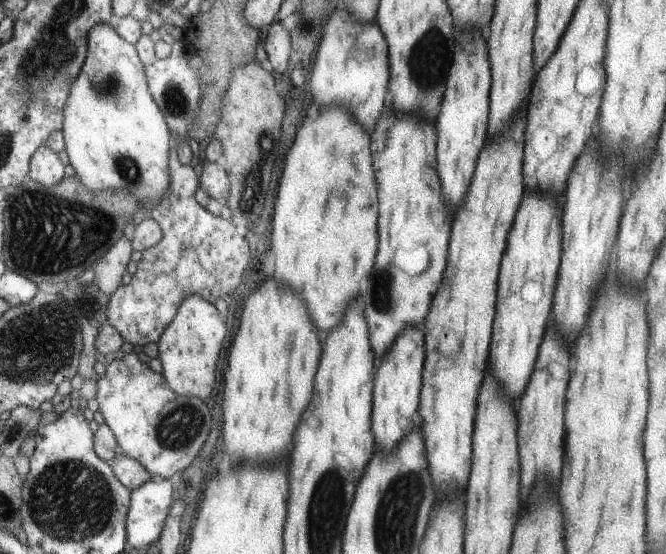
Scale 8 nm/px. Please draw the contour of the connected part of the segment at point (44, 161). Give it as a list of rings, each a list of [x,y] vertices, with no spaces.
[[[46,145],[40,147],[31,158],[29,176],[32,180],[48,187],[58,184],[64,178],[66,165],[58,157],[58,153],[50,150]]]

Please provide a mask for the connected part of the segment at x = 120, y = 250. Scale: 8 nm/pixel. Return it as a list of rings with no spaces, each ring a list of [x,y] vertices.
[[[123,237],[116,241],[108,254],[104,255],[104,260],[94,264],[98,290],[102,290],[106,296],[116,292],[121,285],[122,276],[126,272],[132,252],[131,241]]]

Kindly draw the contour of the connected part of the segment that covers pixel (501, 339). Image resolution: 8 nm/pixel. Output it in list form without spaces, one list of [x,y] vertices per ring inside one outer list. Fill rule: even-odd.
[[[527,192],[520,203],[515,224],[511,228],[507,242],[506,254],[503,255],[500,268],[500,316],[496,316],[496,328],[491,342],[490,366],[496,377],[500,376],[500,384],[504,384],[504,392],[508,396],[520,398],[527,391],[531,374],[535,371],[536,359],[539,358],[540,344],[546,338],[546,324],[554,313],[552,296],[555,296],[556,280],[559,280],[558,266],[560,264],[560,216],[563,216],[563,200],[552,198],[548,194],[532,194]]]

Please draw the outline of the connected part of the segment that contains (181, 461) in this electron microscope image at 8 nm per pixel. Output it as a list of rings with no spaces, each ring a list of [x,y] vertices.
[[[138,350],[120,354],[111,364],[106,364],[105,375],[97,380],[95,398],[105,422],[115,433],[119,451],[140,462],[154,478],[168,480],[172,478],[172,474],[180,474],[180,470],[190,466],[190,462],[198,456],[208,438],[212,416],[208,406],[200,398],[188,398],[176,393],[167,384],[163,373],[157,373],[155,369],[141,362],[137,352]]]

